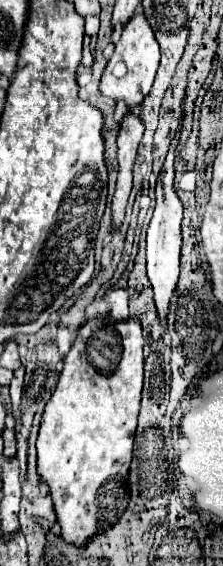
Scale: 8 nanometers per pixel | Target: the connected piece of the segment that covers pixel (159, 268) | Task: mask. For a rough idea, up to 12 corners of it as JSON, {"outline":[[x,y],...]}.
{"outline":[[175,150],[157,178],[147,230],[147,276],[165,320],[179,278],[183,204],[173,188]]}

